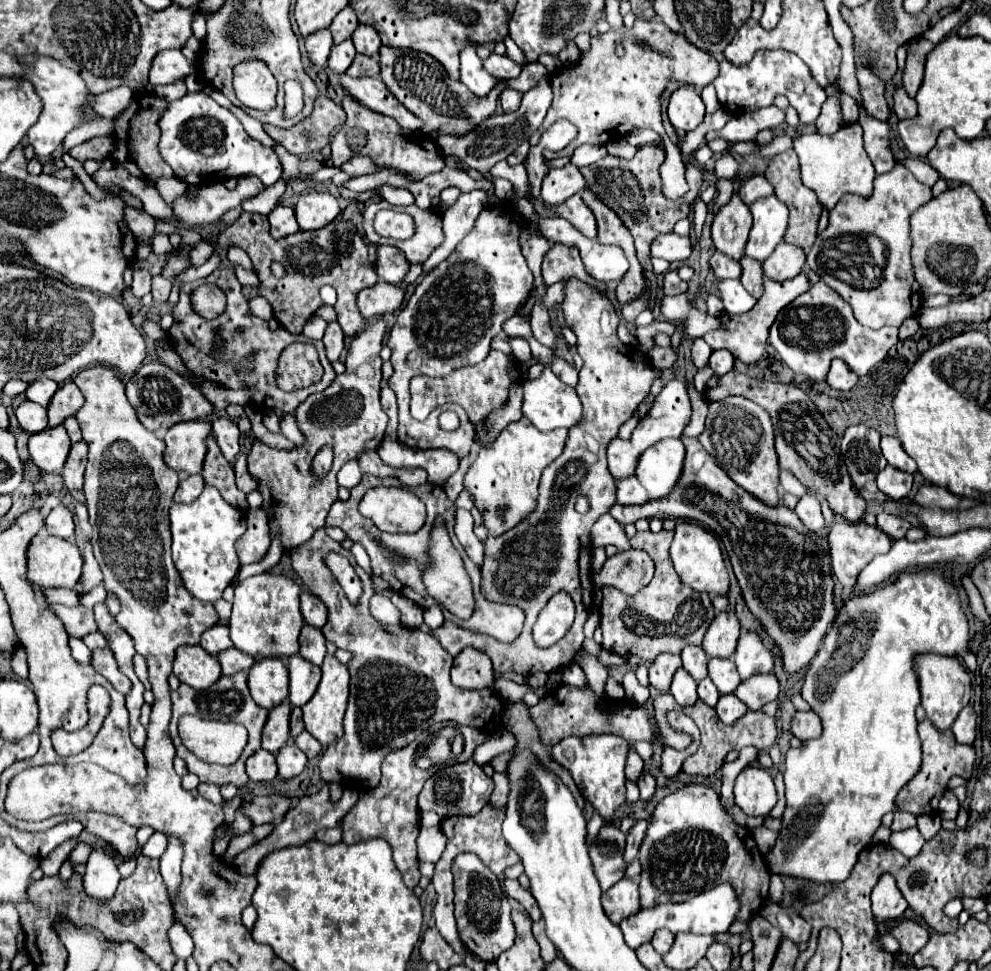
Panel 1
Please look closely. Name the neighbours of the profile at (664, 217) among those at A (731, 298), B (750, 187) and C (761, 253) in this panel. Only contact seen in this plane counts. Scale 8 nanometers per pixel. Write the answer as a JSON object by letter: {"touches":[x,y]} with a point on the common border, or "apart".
{"A":"apart","B":"apart","C":"apart"}

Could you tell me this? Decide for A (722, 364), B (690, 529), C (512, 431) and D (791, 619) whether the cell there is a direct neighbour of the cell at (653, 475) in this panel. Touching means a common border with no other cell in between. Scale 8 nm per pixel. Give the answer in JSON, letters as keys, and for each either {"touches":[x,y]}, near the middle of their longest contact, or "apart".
{"A":"apart","B":"apart","C":"apart","D":{"touches":[679,476]}}

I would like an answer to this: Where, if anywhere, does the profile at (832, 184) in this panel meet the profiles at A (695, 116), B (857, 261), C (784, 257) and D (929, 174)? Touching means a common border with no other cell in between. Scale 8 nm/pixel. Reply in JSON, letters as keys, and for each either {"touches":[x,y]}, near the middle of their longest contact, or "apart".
{"A":"apart","B":{"touches":[857,194]},"C":"apart","D":"apart"}

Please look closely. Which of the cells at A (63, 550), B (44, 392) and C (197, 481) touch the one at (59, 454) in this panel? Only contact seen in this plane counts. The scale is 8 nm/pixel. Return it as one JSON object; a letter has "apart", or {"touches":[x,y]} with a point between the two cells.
{"A":"apart","B":"apart","C":"apart"}

